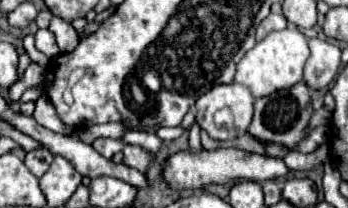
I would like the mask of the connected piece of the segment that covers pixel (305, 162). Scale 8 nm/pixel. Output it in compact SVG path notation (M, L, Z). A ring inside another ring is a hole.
M323 144L321 148L317 148L313 154L301 154L301 152L289 152L283 160L289 164L289 168L293 170L311 170L311 168L317 168L325 162L327 158L327 150L329 146Z

